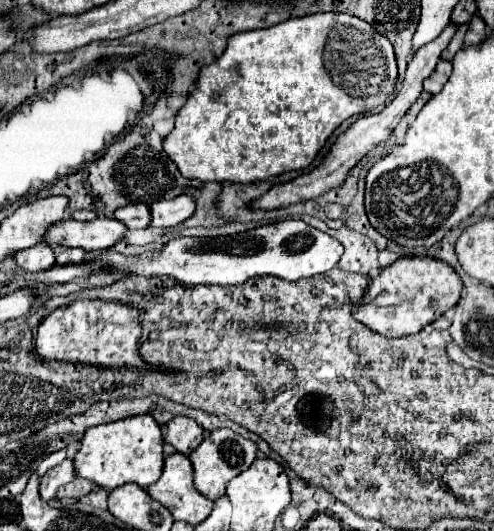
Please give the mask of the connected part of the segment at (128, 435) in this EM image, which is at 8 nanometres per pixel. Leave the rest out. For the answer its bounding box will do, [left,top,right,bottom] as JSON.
[74,414,164,488]

